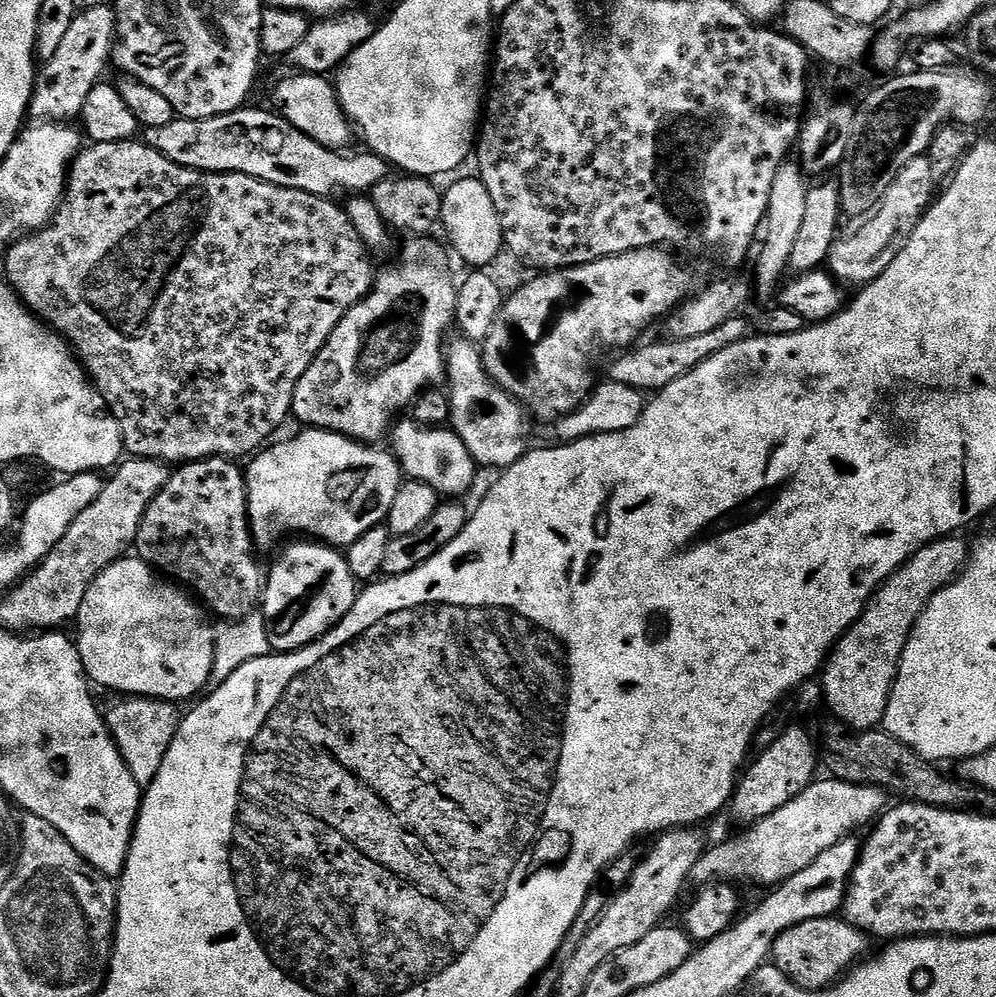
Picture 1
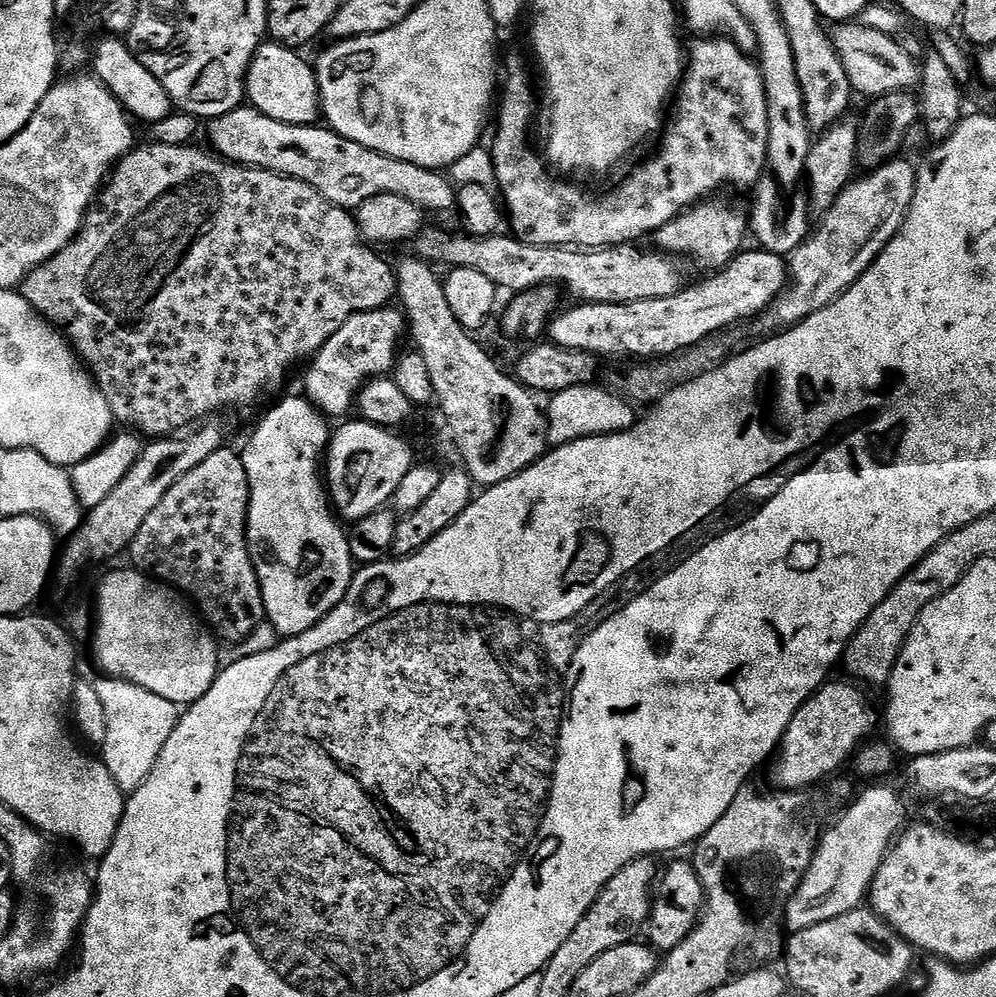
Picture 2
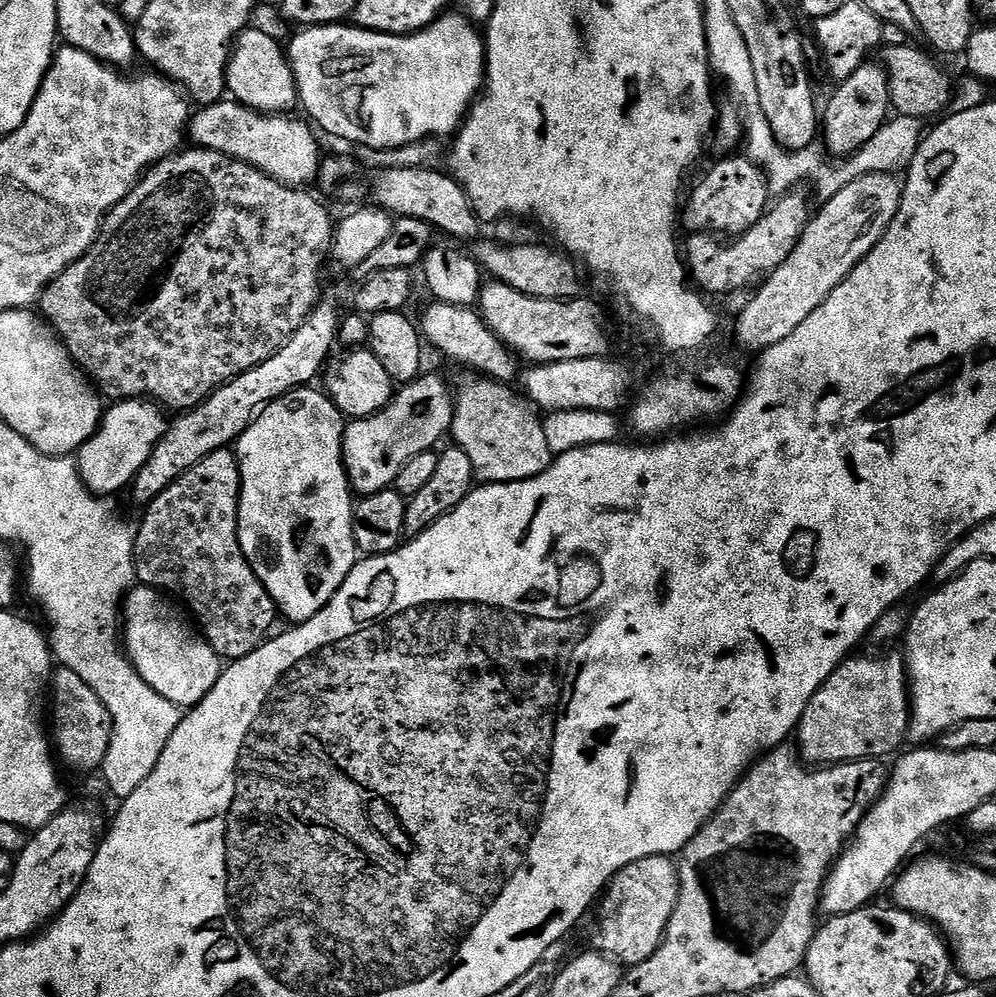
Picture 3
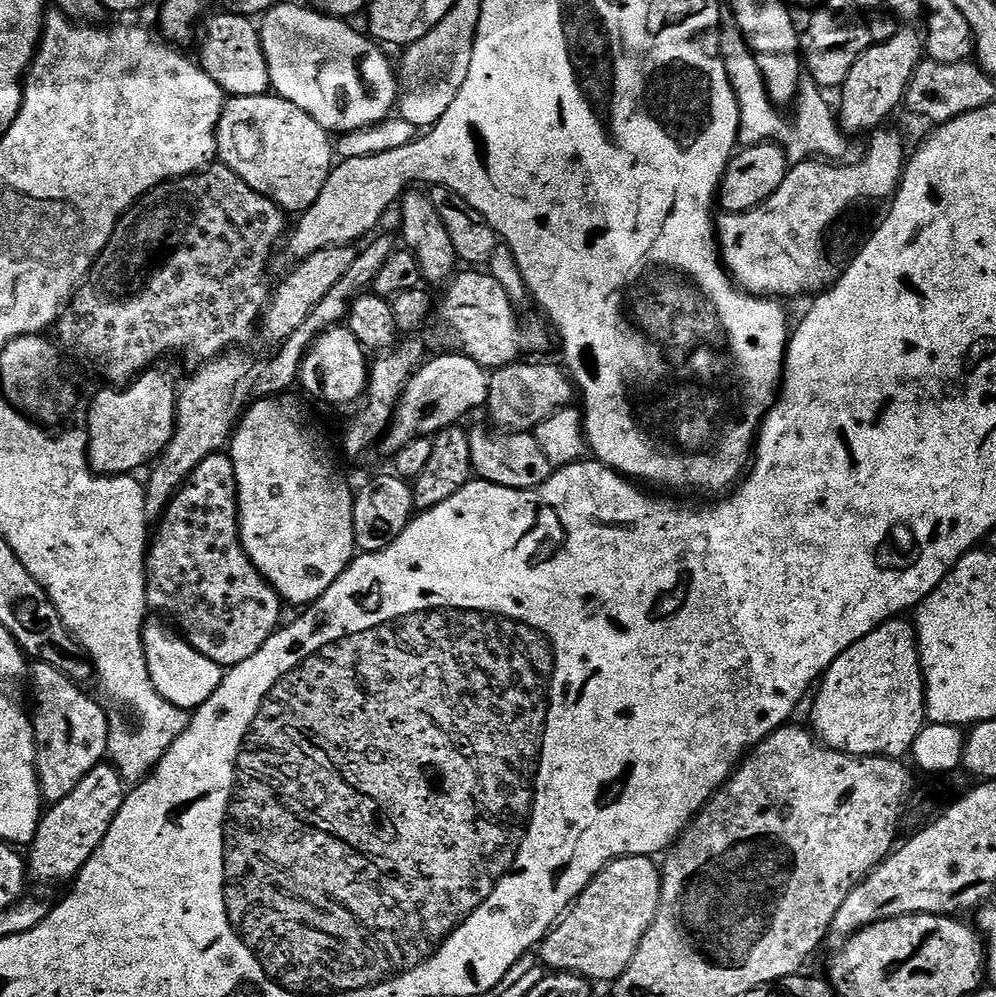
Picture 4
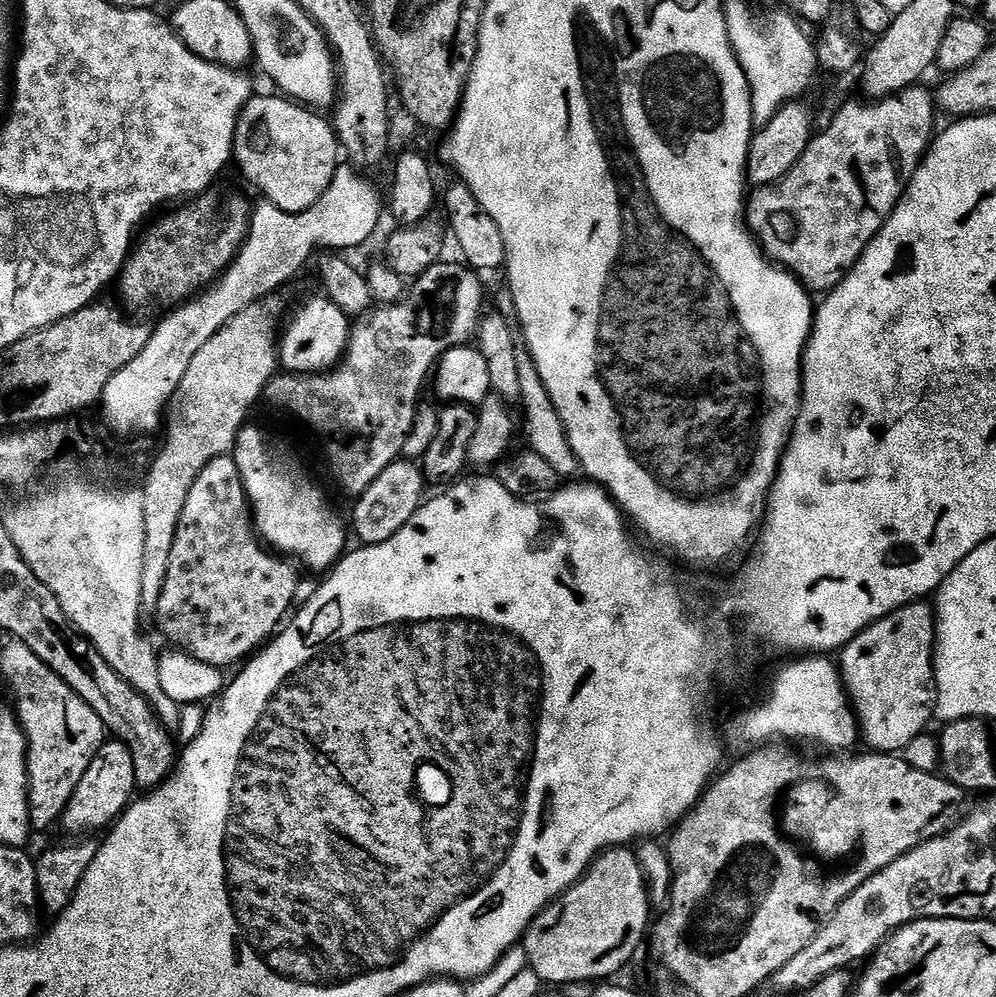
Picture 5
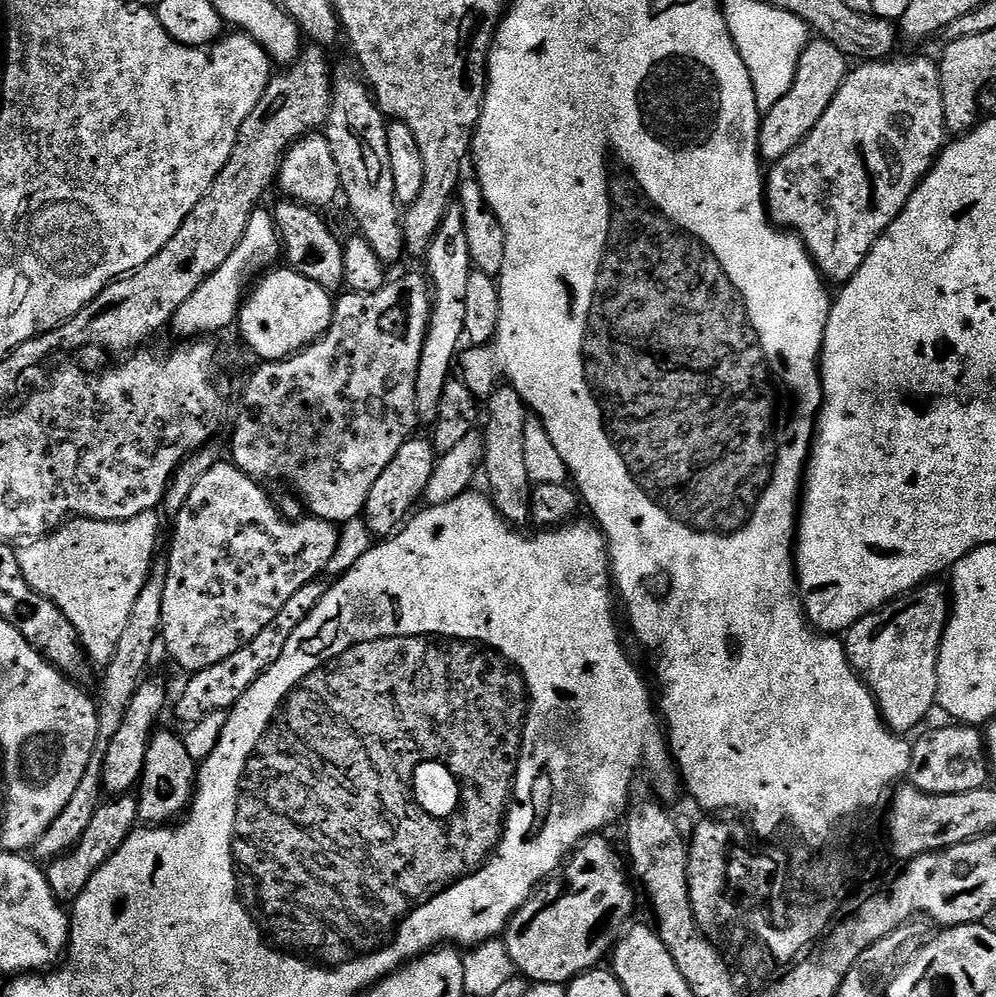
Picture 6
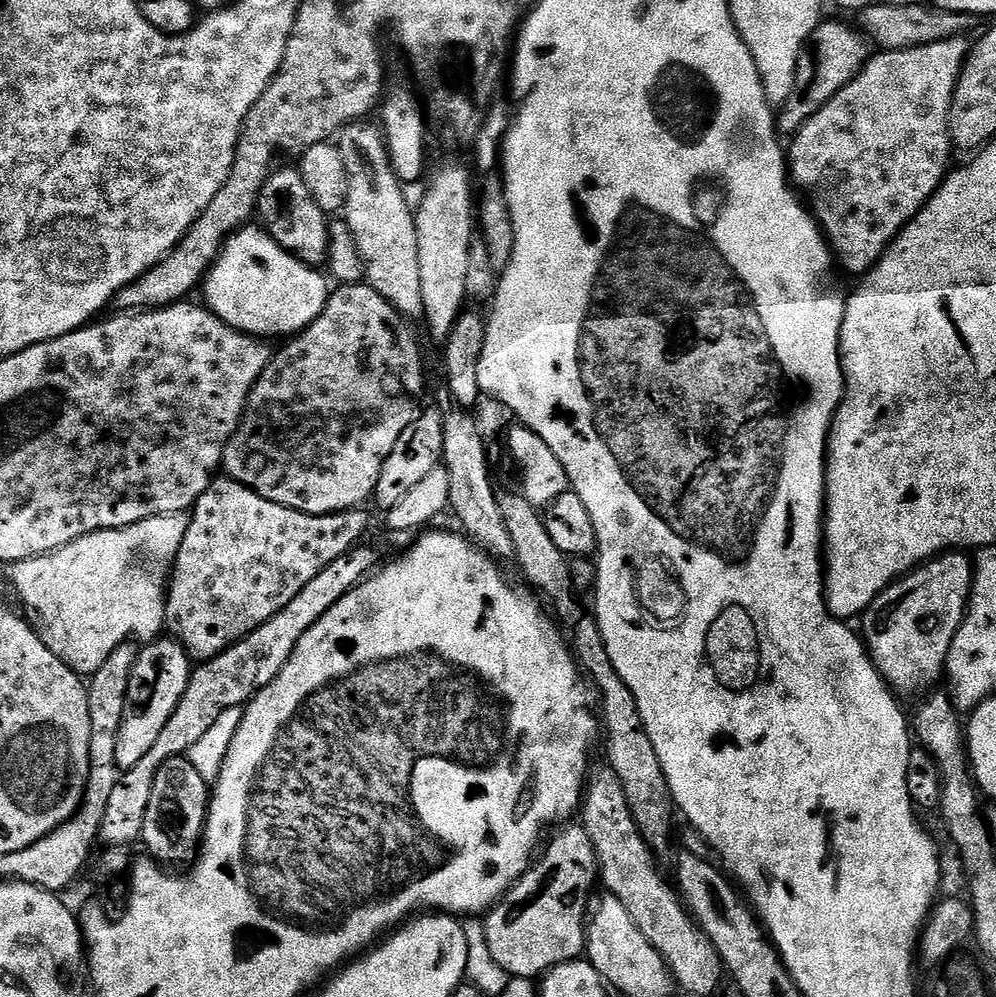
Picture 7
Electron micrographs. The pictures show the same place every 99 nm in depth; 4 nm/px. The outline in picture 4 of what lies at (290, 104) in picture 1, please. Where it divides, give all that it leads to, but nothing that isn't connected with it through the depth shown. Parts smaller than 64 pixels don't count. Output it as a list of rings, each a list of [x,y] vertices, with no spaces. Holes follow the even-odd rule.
[[[220,10],[217,16],[210,16],[202,24],[202,32],[204,28],[204,41],[200,44],[200,56],[198,55],[200,67],[204,69],[206,74],[210,74],[210,78],[214,78],[214,82],[218,82],[218,86],[223,88],[228,96],[265,95],[272,87],[272,78],[268,69],[264,47],[260,45],[259,27],[249,17],[238,16],[235,12],[227,10]]]

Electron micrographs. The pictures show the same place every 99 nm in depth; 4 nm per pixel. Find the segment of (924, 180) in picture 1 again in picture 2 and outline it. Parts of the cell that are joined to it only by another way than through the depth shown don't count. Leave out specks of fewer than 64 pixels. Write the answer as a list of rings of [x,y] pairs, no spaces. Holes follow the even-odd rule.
[[[893,158],[888,163],[853,179],[846,190],[834,202],[834,206],[829,212],[823,213],[821,224],[815,225],[814,231],[804,241],[798,250],[790,257],[790,283],[775,304],[766,312],[766,318],[772,324],[780,323],[780,326],[800,326],[807,316],[812,316],[815,312],[823,313],[835,300],[841,299],[847,293],[854,282],[865,270],[871,266],[886,250],[886,246],[898,234],[898,230],[904,225],[904,218],[908,211],[912,209],[914,202],[914,192],[916,190],[916,169],[915,163],[908,160]]]

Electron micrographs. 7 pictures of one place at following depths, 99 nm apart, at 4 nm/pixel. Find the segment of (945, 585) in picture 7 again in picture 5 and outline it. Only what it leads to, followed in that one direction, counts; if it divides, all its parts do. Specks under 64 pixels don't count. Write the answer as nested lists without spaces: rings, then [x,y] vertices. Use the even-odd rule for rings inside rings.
[[[917,602],[908,604],[905,608],[895,608],[889,616],[874,622],[869,628],[863,628],[846,647],[839,649],[838,667],[840,669],[840,681],[844,684],[844,690],[848,693],[852,711],[856,714],[859,735],[869,744],[869,749],[875,750],[880,754],[900,754],[905,748],[910,746],[920,736],[925,735],[928,723],[933,723],[936,710],[936,669],[934,667],[934,653],[936,650],[936,618],[934,608],[931,603]]]

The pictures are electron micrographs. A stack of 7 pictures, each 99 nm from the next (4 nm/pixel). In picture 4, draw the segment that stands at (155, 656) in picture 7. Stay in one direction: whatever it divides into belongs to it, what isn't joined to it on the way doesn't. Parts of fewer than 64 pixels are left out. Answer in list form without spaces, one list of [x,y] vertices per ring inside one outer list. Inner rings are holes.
[[[102,762],[62,798],[41,815],[36,836],[26,852],[26,868],[40,886],[53,886],[75,881],[77,874],[90,862],[94,850],[102,846],[106,830],[118,818],[126,795],[126,781],[111,763]],[[49,811],[49,812],[48,812]],[[29,851],[29,852],[28,852]],[[68,880],[68,881],[67,881]]]

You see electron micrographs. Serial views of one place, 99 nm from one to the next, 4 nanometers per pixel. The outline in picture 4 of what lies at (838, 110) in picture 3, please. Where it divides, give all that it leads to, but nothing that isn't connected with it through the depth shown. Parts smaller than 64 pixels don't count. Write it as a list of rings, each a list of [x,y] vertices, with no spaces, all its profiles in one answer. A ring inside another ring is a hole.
[[[908,26],[901,27],[890,42],[873,44],[858,58],[858,62],[846,75],[843,87],[839,89],[840,112],[838,124],[845,133],[865,132],[871,134],[881,127],[880,124],[896,107],[904,104],[904,95],[910,86],[910,78],[922,59],[922,40]]]

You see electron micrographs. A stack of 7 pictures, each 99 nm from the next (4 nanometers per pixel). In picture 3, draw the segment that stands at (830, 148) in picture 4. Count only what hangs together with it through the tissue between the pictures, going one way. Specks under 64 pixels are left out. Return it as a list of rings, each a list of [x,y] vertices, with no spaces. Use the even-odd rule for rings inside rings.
[[[716,2],[716,4],[705,3],[704,29],[708,39],[708,62],[712,65],[712,71],[719,79],[720,76],[724,79],[725,86],[732,91],[732,96],[736,99],[734,104],[742,121],[743,155],[754,161],[764,171],[768,179],[769,193],[773,197],[787,196],[793,190],[799,189],[796,188],[799,184],[804,184],[809,180],[812,183],[813,190],[816,191],[817,201],[823,202],[834,198],[834,194],[838,194],[838,190],[846,190],[846,186],[850,186],[850,182],[858,182],[858,178],[862,178],[866,174],[882,174],[883,172],[900,174],[912,165],[912,160],[920,149],[920,141],[926,135],[926,127],[924,128],[926,124],[924,120],[910,118],[909,116],[893,115],[888,123],[882,126],[882,130],[878,130],[878,134],[874,134],[874,138],[870,138],[870,142],[866,142],[866,146],[862,146],[862,150],[858,150],[852,156],[831,160],[829,153],[819,143],[807,144],[805,148],[797,152],[792,152],[789,148],[783,148],[778,142],[778,138],[774,138],[774,130],[770,130],[770,122],[766,122],[766,114],[762,114],[762,102],[758,102],[758,82],[754,78],[754,66],[750,62],[750,50],[746,50],[746,38],[742,38],[738,26],[725,4],[722,2]]]

